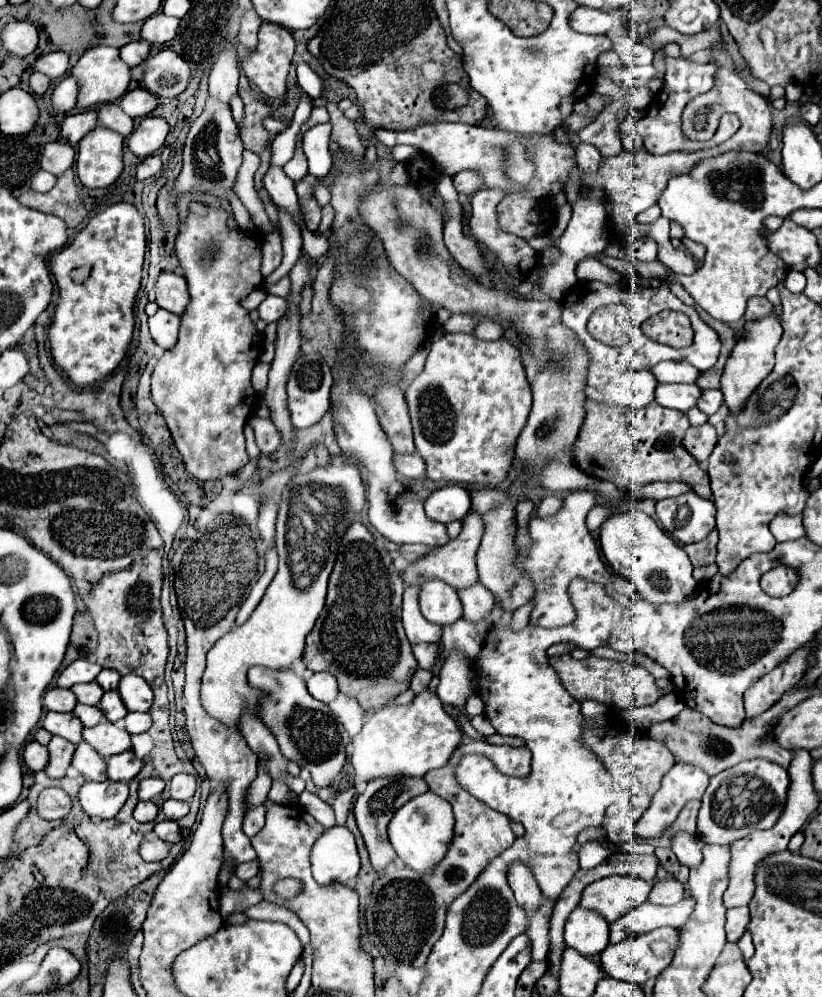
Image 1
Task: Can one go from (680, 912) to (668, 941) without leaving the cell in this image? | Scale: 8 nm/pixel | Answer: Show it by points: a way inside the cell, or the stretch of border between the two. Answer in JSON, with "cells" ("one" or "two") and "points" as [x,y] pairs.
{"cells":"two","points":[[609,944],[616,944],[627,938],[638,937],[638,935],[649,933],[658,927],[672,926],[679,928]]}

